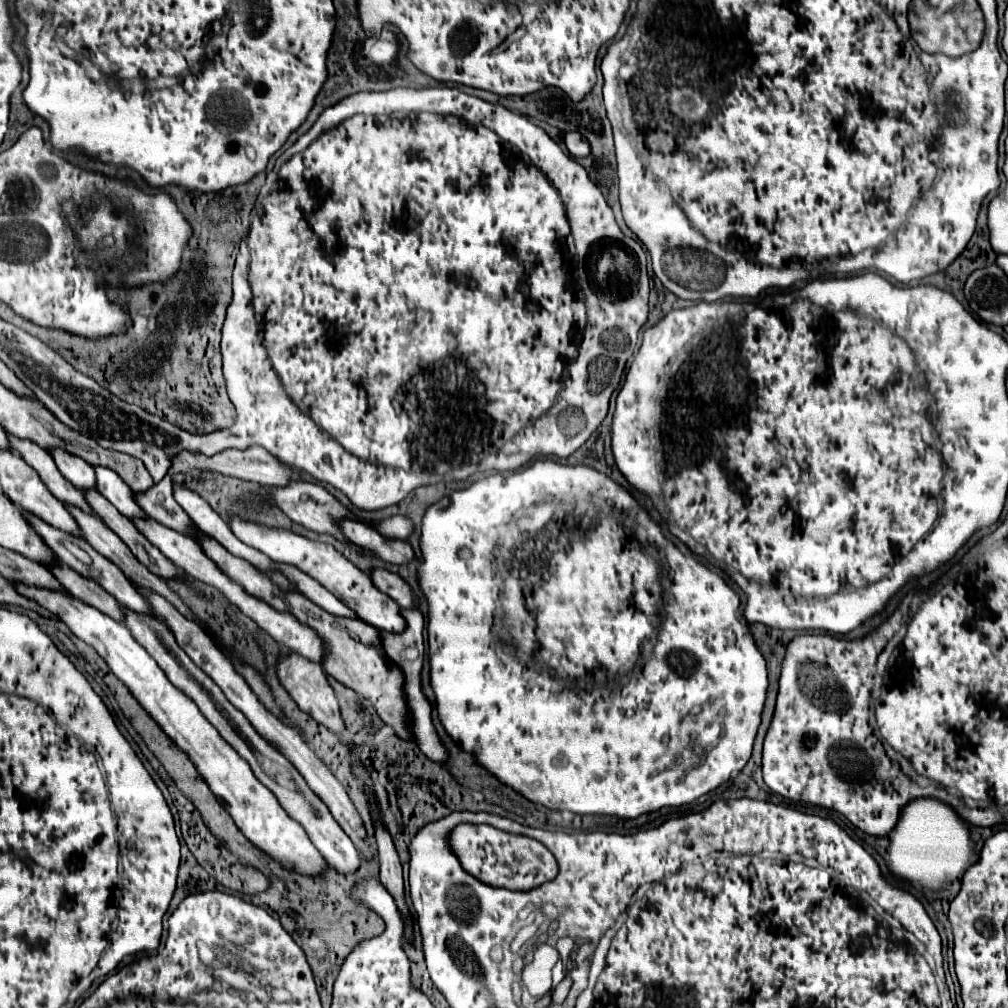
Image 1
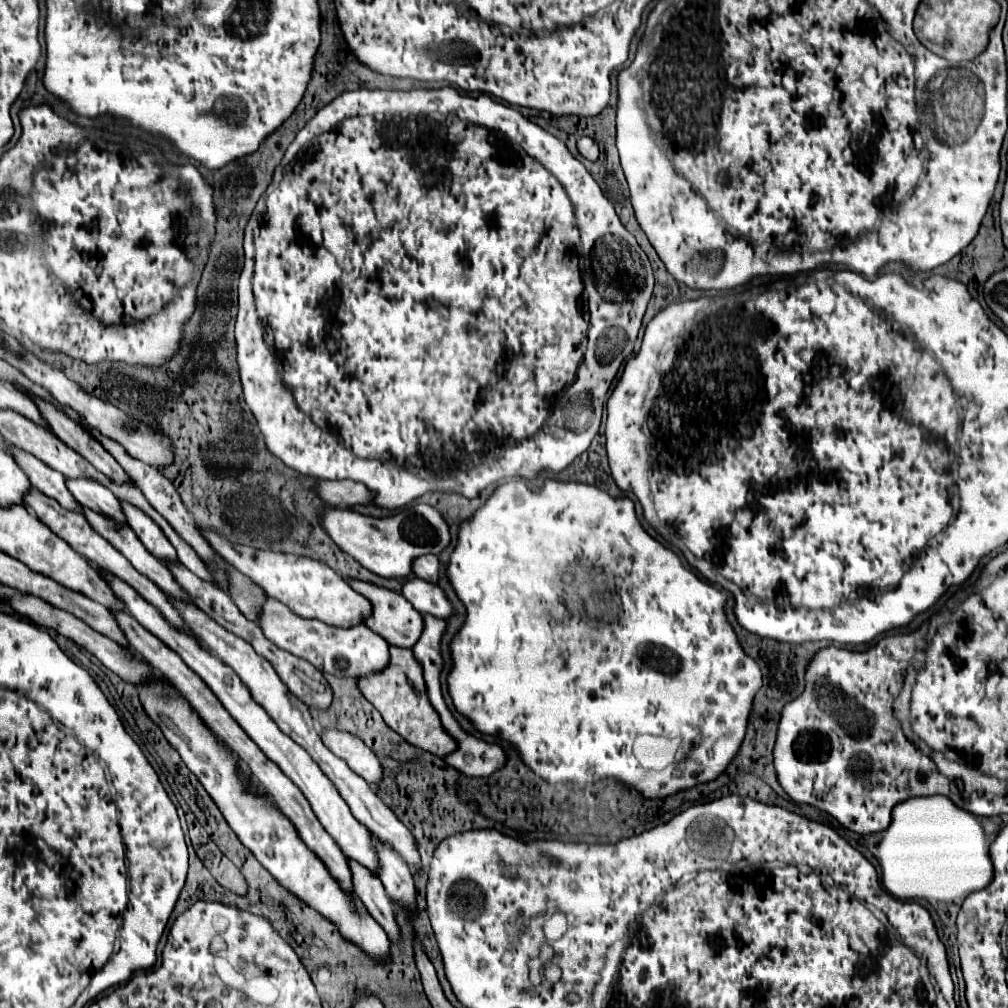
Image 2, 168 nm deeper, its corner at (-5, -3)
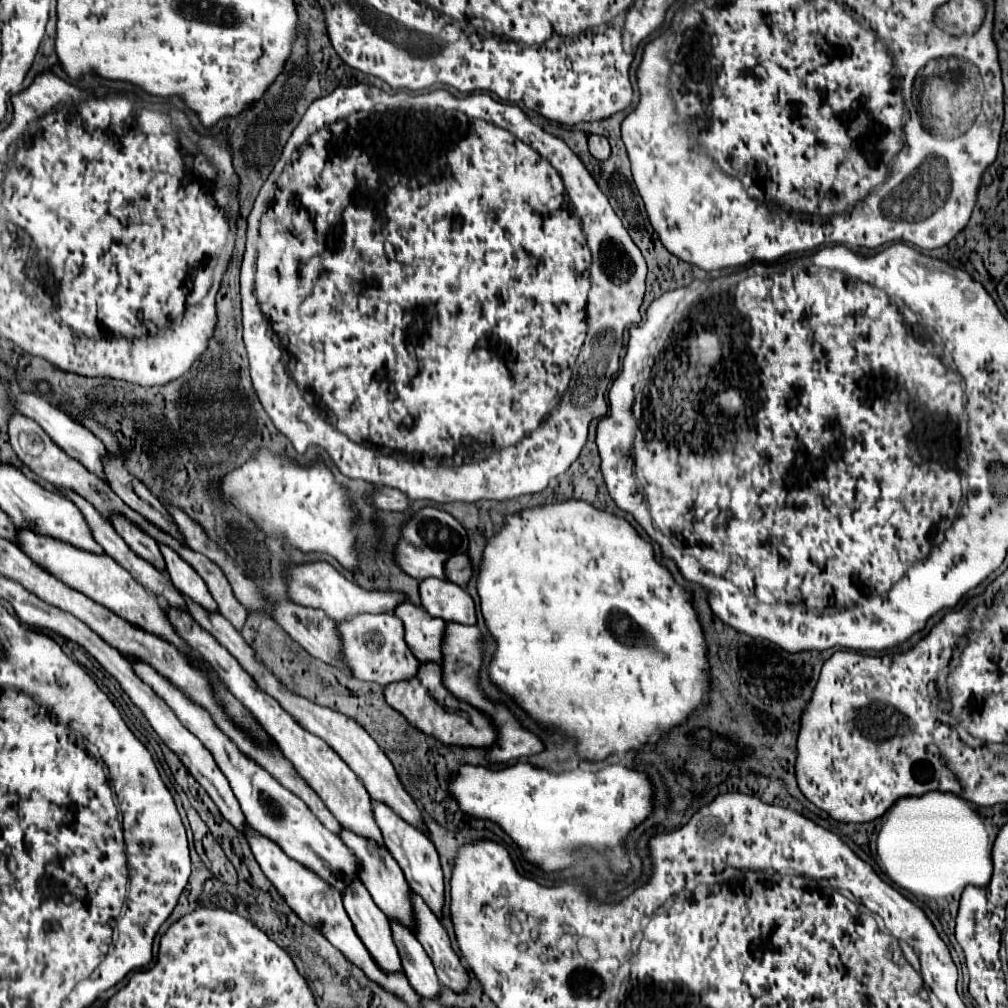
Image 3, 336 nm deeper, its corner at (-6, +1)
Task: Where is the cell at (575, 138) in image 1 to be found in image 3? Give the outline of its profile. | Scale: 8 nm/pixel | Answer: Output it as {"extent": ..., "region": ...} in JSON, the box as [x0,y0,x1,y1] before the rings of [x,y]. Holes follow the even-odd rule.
{"extent":[589,135,611,161],"region":[[[589,135],[589,151],[595,159],[605,161],[611,155],[611,145],[603,135]]]}

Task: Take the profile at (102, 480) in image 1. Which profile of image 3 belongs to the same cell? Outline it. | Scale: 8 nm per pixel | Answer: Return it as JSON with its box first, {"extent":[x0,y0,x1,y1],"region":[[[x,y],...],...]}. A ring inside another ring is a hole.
{"extent":[159,545,217,613],"region":[[[159,545],[159,547],[161,547],[161,553],[165,557],[165,563],[167,563],[167,573],[171,577],[171,583],[177,587],[177,591],[181,591],[185,597],[193,599],[197,605],[207,607],[209,613],[217,613],[217,603],[211,599],[209,589],[205,587],[205,581],[193,571],[193,567],[189,567],[167,545]]]}

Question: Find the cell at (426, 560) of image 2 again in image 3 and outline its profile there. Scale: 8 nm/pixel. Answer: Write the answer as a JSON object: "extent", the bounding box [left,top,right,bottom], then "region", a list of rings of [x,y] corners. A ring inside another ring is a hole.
{"extent":[445,553,473,587],"region":[[[467,553],[463,555],[453,555],[447,563],[445,563],[445,573],[449,577],[451,583],[465,587],[473,575],[473,567],[471,567],[471,559]]]}

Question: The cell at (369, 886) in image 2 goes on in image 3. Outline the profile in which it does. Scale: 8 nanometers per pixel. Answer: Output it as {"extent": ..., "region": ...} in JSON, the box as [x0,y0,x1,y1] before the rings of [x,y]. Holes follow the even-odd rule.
{"extent":[391,921,441,999],"region":[[[391,921],[391,931],[395,945],[399,949],[403,969],[407,975],[407,981],[411,987],[425,999],[439,999],[441,997],[441,983],[437,979],[435,967],[421,947],[421,943],[413,937],[413,933],[407,927],[401,927],[399,923]]]}

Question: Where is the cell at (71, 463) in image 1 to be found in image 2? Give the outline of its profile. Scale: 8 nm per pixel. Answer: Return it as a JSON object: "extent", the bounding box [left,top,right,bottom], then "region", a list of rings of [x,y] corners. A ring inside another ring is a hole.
{"extent":[66,479,126,523],"region":[[[66,479],[68,491],[72,491],[74,499],[84,505],[94,509],[96,513],[102,513],[106,517],[112,517],[120,523],[126,523],[118,499],[104,487],[102,483],[92,483],[92,479]]]}

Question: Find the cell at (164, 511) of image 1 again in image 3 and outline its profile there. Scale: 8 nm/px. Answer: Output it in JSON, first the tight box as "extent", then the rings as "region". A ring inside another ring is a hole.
{"extent":[287,561,407,621],"region":[[[325,561],[289,567],[287,583],[289,583],[289,595],[295,603],[323,609],[335,621],[345,621],[359,613],[393,613],[399,603],[407,601],[407,595],[397,591],[365,591],[357,583],[345,579],[333,565]]]}

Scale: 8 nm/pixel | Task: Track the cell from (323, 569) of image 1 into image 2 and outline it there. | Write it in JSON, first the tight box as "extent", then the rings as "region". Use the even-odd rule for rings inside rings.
{"extent":[346,577,424,649],"region":[[[346,577],[346,579],[366,599],[372,599],[372,615],[368,615],[368,619],[364,619],[366,627],[372,627],[372,631],[376,631],[378,635],[384,635],[384,639],[388,639],[388,643],[396,645],[396,647],[408,647],[410,649],[412,643],[416,643],[420,639],[422,629],[424,629],[422,615],[400,593],[390,591],[386,587],[366,583],[366,581],[360,581],[360,579],[352,579],[352,577]]]}

